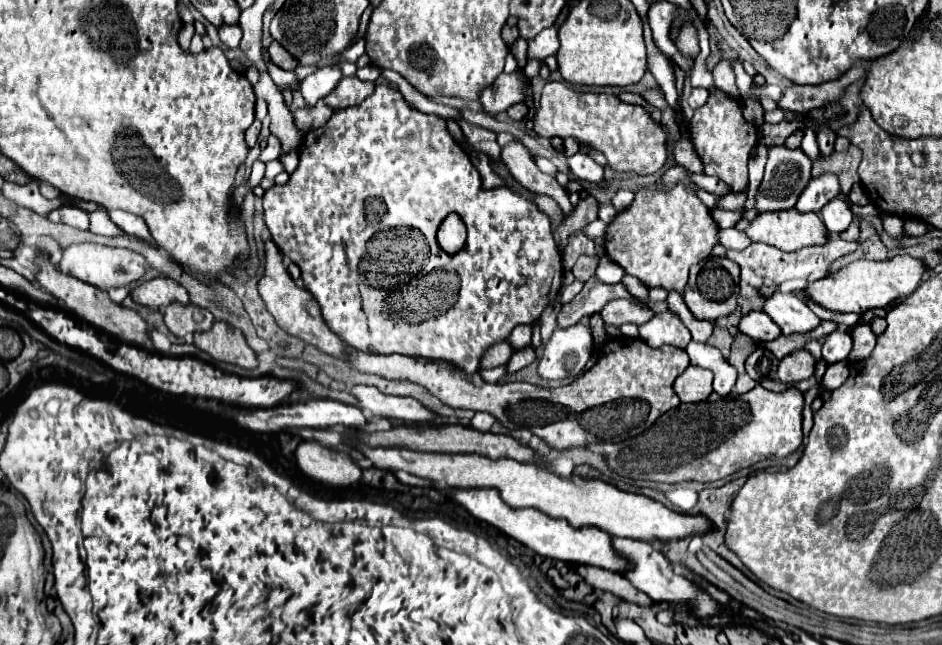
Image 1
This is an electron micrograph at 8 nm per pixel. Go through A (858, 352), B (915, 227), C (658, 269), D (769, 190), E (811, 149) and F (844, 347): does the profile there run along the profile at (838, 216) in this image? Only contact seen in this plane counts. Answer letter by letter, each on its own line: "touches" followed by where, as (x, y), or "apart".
A: apart
B: apart
C: apart
D: apart
E: apart
F: apart

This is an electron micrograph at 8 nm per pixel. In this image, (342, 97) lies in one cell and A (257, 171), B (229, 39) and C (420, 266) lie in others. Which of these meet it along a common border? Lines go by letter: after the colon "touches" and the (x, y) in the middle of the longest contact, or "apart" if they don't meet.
A: apart
B: apart
C: touches (357, 104)

